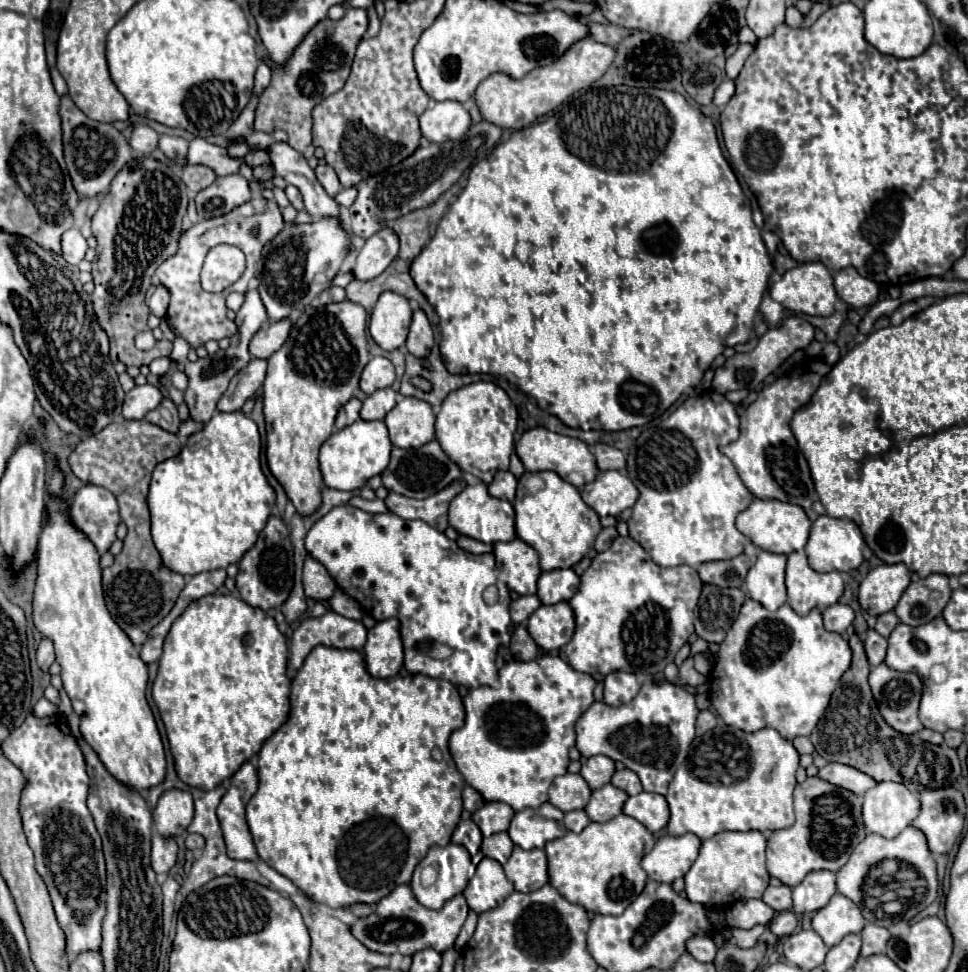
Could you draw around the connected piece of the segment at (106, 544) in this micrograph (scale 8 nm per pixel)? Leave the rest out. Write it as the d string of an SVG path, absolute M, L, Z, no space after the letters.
M85 484L71 498L67 520L93 542L99 554L105 554L117 538L119 506L109 490Z

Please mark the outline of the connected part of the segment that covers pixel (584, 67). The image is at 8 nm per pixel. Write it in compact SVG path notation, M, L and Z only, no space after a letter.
M585 36L583 40L571 44L571 48L567 48L567 52L559 56L559 60L555 60L549 66L535 68L519 80L501 72L491 74L479 84L475 92L475 102L479 104L481 114L487 122L493 122L501 128L519 130L533 124L537 118L545 116L547 112L551 112L555 106L565 102L573 92L587 88L595 80L599 80L605 74L605 70L611 66L613 58L615 58L613 46L601 44L591 36Z

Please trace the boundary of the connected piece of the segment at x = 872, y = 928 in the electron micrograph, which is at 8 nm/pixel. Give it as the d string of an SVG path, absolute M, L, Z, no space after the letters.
M867 924L861 932L863 938L863 946L861 946L861 956L873 956L873 954L881 954L887 948L887 942L891 938L889 930L877 924Z

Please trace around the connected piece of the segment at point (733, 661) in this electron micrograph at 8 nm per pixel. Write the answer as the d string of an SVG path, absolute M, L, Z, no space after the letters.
M747 598L735 624L729 628L725 640L719 644L719 654L711 668L711 704L727 726L743 732L757 732L761 728L775 728L785 740L809 736L827 710L843 672L851 666L852 652L849 642L823 628L823 618L817 608L807 616L799 616L789 604L769 612L759 602Z

